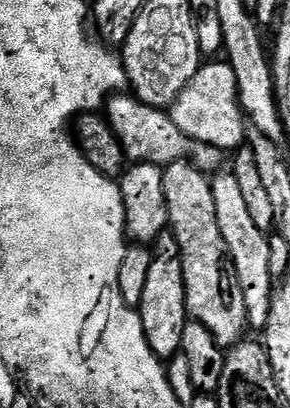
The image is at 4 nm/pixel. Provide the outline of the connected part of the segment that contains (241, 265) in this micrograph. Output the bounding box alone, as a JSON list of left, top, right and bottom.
[211,173,273,332]

